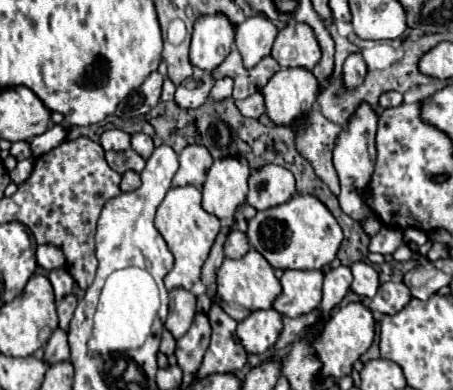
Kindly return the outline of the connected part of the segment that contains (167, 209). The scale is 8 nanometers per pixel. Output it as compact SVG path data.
M186 185L186 187L172 187L164 201L158 207L156 213L156 229L166 241L170 253L174 255L174 267L164 277L164 285L168 291L182 287L186 291L192 289L192 285L200 279L200 271L204 261L208 259L208 253L216 241L216 235L220 231L218 217L206 213L202 209L202 193L200 189Z

